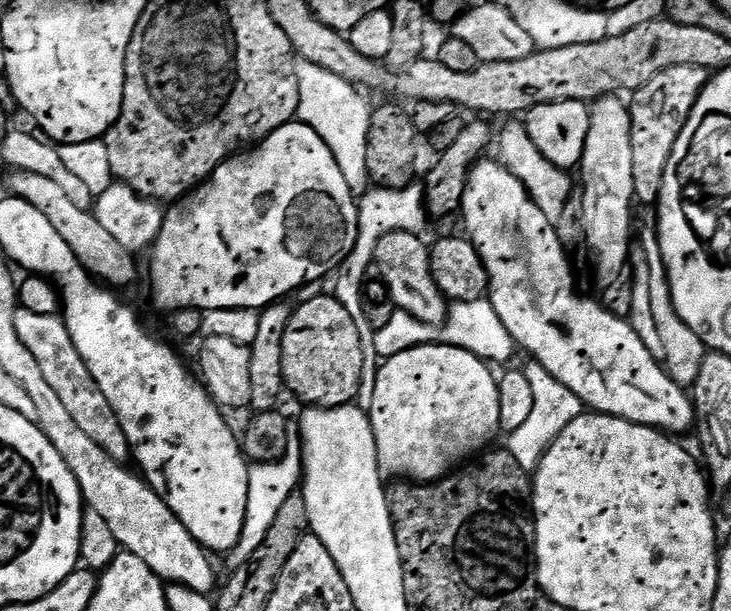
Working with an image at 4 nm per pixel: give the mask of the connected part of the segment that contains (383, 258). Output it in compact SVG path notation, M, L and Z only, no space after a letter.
M394 231L386 233L377 243L375 267L380 267L383 283L397 309L408 311L421 321L423 325L436 324L440 326L448 319L450 304L444 291L432 273L432 254L429 245L420 241L415 232Z

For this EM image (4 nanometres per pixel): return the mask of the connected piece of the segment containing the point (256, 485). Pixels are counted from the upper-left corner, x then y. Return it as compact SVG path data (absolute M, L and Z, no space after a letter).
M292 426L288 429L288 445L286 446L286 454L282 454L282 458L256 462L249 467L246 518L242 526L242 534L232 551L226 556L226 560L229 560L229 565L232 568L242 566L242 562L246 562L246 558L250 558L250 554L254 554L254 550L258 550L262 538L266 538L266 530L270 530L275 516L278 515L278 509L286 503L286 498L290 498L292 492L297 491L303 471L304 457L300 447L300 429Z

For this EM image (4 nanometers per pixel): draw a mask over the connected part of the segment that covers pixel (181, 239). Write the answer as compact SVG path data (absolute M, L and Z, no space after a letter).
M293 122L255 146L221 162L211 176L164 212L164 225L151 245L148 276L160 308L254 308L263 310L288 298L307 280L316 280L327 264L343 261L359 230L357 193L346 186L338 162L309 124Z

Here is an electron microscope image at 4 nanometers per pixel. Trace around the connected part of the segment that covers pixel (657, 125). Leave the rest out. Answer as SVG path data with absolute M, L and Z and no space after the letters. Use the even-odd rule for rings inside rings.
M684 65L674 66L654 74L641 88L631 93L630 111L632 114L632 145L634 146L634 190L639 203L655 205L660 199L660 183L666 170L666 162L674 150L674 142L678 142L678 134L682 134L682 126L687 122L692 107L700 97L700 92L708 84L710 72L707 68Z

